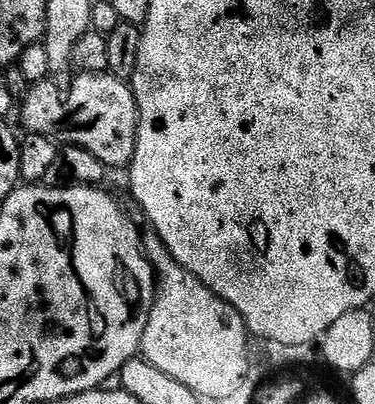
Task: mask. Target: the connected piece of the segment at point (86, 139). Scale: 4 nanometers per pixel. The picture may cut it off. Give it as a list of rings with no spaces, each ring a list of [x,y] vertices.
[[[80,73],[72,81],[72,86],[63,93],[56,85],[49,83],[36,83],[29,88],[26,99],[18,109],[18,117],[24,120],[25,130],[28,133],[42,133],[45,137],[52,138],[57,143],[65,146],[76,145],[80,149],[90,151],[109,170],[127,170],[134,159],[134,147],[138,139],[138,107],[136,97],[132,94],[132,87],[129,82],[120,81],[111,73]]]

